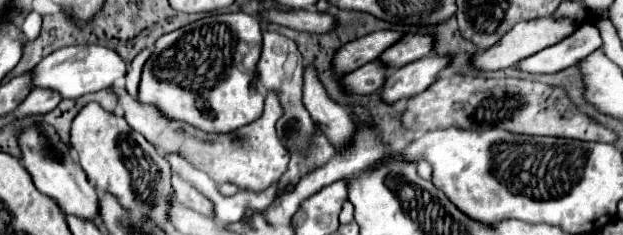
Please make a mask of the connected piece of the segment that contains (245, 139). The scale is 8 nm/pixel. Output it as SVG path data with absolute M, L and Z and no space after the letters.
M113 89L113 91L119 95L119 105L125 111L125 121L137 133L141 133L155 147L177 153L179 157L189 161L193 167L205 171L215 183L235 183L241 189L263 191L271 183L279 181L287 169L289 153L281 145L281 139L277 137L277 131L275 131L275 123L279 121L283 113L277 91L267 93L265 111L257 121L229 135L197 133L197 129L189 129L183 121L169 121L167 117L161 117L161 113L157 113L157 109L153 109L151 105L141 105L139 101L135 101L135 97L129 97L125 89Z

